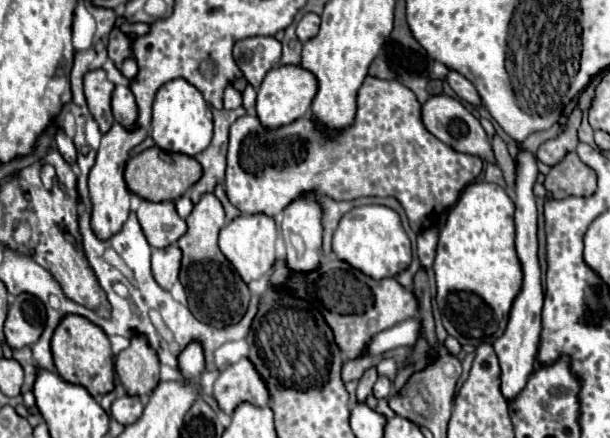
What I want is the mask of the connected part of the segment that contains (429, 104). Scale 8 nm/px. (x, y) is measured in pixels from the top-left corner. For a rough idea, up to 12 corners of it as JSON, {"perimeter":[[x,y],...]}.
{"perimeter":[[458,99],[422,105],[426,129],[448,147],[488,163],[494,153],[480,121]]}

